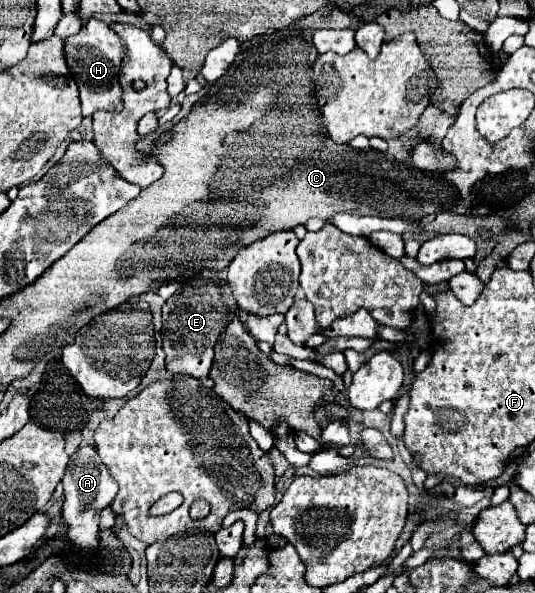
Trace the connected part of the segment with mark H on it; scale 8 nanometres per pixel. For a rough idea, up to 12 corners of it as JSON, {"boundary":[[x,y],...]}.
{"boundary":[[99,18],[65,38],[83,116],[121,106],[123,44]]}

